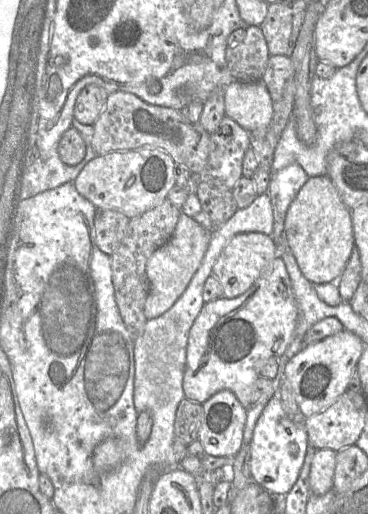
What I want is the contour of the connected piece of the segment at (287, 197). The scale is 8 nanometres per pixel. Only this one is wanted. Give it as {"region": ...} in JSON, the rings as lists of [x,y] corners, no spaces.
{"region":[[[291,164],[272,174],[266,194],[269,196],[273,209],[274,226],[273,241],[277,245],[288,246],[285,233],[285,217],[287,210],[306,183],[309,176],[299,164]]]}

